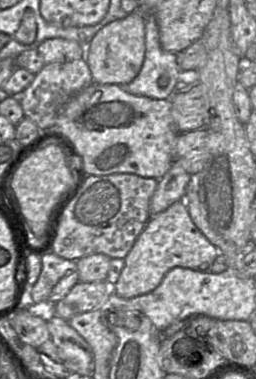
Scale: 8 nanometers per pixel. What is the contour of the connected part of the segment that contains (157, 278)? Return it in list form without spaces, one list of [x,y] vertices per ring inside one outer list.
[[[184,200],[177,201],[149,218],[124,258],[124,268],[112,291],[125,299],[147,294],[153,291],[174,267],[210,272],[210,267],[219,254],[218,249],[193,223]]]

